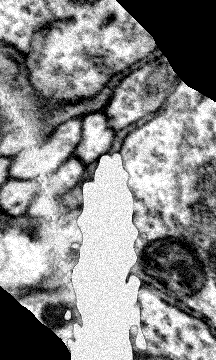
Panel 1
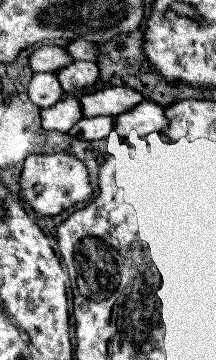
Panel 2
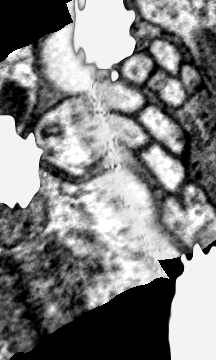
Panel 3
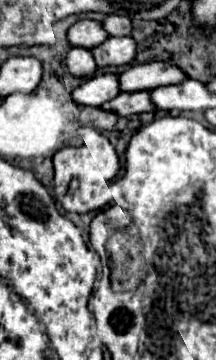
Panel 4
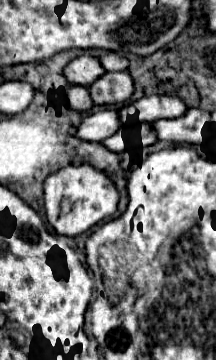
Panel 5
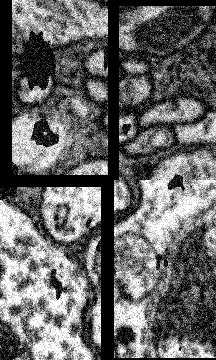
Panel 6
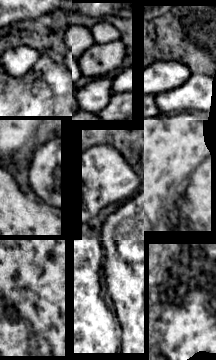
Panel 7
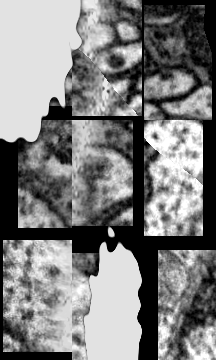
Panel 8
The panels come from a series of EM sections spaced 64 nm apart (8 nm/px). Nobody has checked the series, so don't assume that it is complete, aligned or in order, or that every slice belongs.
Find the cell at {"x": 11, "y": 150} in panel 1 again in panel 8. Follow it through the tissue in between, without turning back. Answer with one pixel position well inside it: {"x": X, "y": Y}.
{"x": 127, "y": 32}

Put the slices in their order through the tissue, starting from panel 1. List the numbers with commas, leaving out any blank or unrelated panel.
1, 2, 3, 4, 5, 6, 7, 8

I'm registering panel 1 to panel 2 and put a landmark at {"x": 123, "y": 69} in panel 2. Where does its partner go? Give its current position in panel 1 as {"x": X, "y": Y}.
{"x": 48, "y": 106}

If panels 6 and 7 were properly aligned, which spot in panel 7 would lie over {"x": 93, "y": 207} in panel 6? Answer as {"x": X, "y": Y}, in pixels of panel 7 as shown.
{"x": 103, "y": 183}

